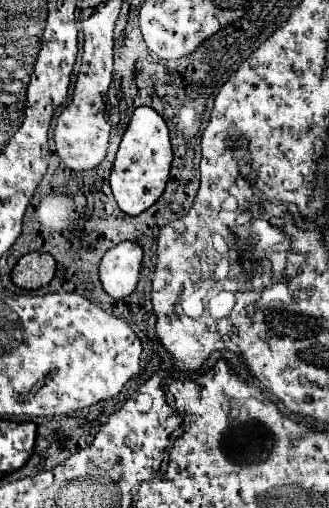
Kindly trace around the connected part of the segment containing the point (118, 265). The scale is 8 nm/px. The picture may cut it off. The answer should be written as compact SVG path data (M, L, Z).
M123 241L117 247L109 249L99 267L103 289L113 299L125 299L127 295L131 295L139 283L141 263L143 249L139 243Z

